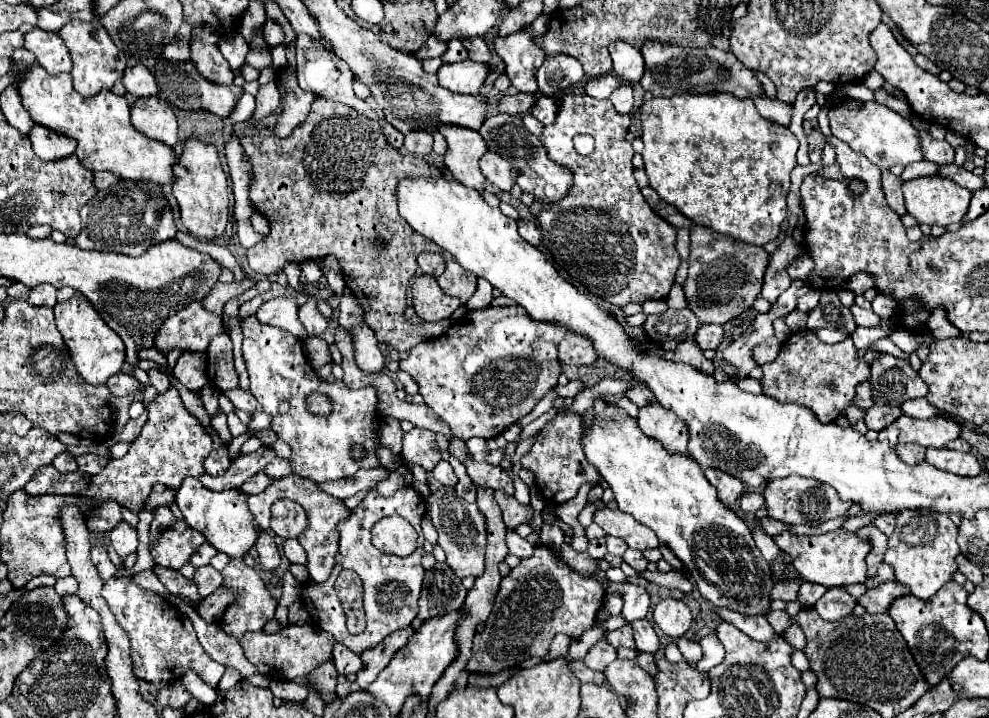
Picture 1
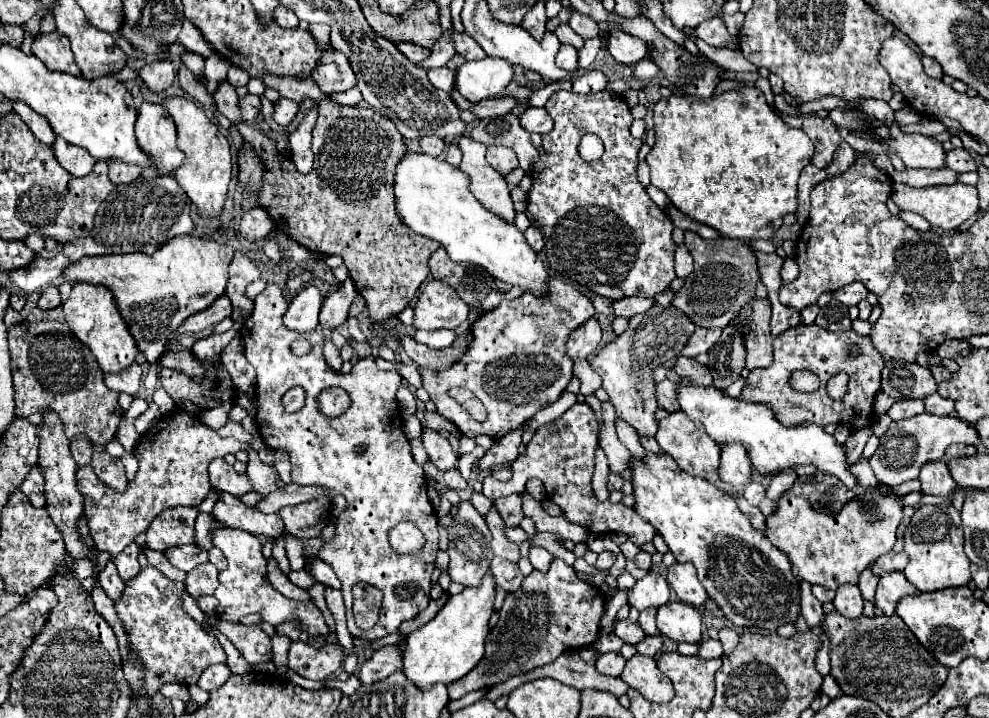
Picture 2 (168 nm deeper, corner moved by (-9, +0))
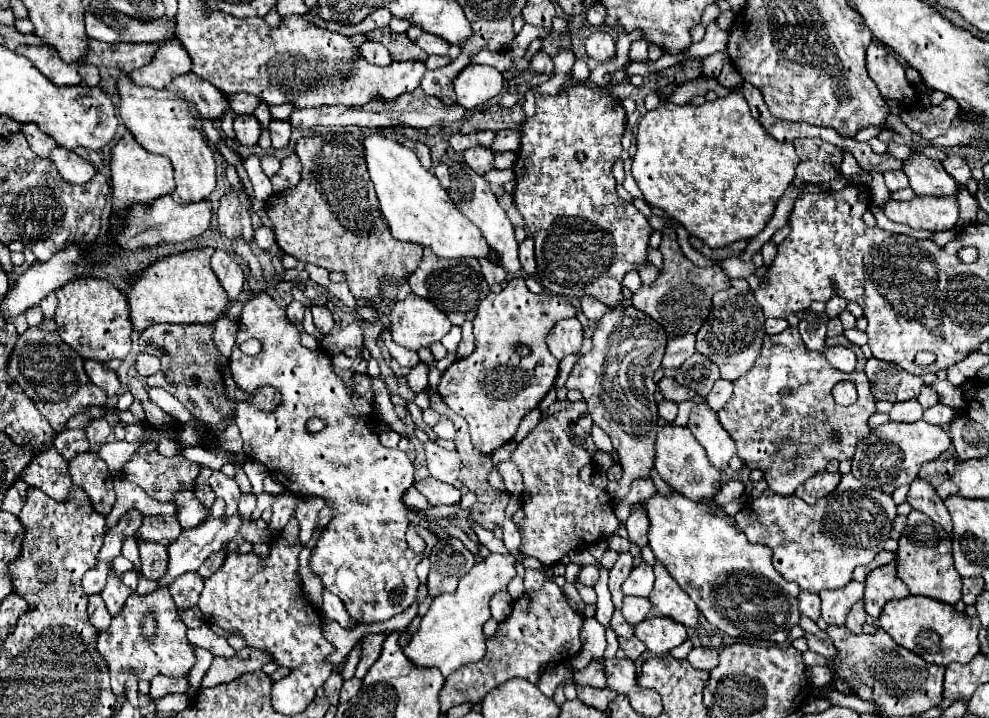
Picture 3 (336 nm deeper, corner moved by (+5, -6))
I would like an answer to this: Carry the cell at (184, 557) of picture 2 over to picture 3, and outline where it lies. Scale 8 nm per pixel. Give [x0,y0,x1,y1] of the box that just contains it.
[136,532,166,580]

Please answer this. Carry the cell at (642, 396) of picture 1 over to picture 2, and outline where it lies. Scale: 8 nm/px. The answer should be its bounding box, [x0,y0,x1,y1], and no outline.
[656,380,680,412]

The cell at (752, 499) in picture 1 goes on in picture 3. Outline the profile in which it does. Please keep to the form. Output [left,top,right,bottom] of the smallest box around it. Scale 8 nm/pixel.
[714,480,744,504]

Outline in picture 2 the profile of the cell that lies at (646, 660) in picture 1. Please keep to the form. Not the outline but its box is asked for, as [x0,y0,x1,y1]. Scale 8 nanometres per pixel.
[636,634,662,656]

